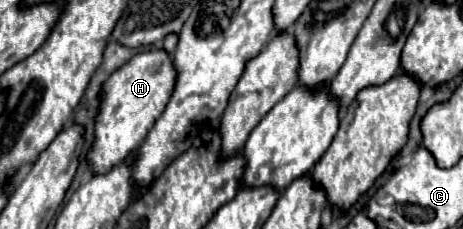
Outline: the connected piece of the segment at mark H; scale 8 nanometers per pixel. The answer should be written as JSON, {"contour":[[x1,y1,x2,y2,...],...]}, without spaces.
{"contour":[[146,50,136,54,130,62,126,62,120,70,116,70,102,88,102,104,96,116,96,134,94,144,88,154,90,166,94,172,106,172,112,166,120,164,130,152,134,152,150,128,164,112,174,86,178,72,174,68,174,60,166,50]]}

